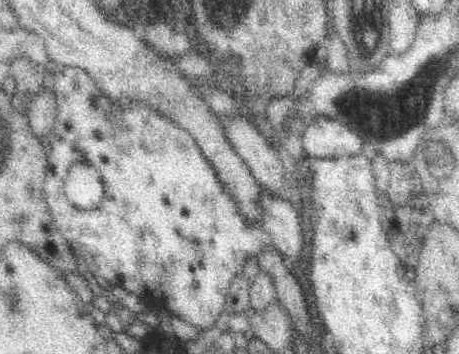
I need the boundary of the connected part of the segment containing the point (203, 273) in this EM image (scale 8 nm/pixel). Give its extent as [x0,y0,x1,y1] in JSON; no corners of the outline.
[44,64,306,331]

